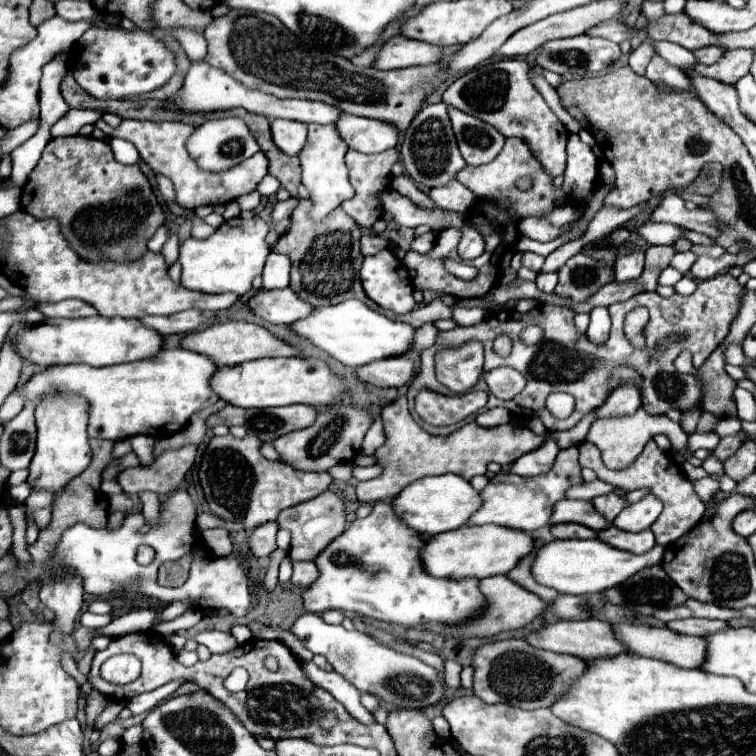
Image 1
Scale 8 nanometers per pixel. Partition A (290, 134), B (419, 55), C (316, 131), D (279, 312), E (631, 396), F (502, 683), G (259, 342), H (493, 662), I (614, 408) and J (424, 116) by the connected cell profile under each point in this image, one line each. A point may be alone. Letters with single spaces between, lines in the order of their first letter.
A
B
C
D
E I
F H
G
J

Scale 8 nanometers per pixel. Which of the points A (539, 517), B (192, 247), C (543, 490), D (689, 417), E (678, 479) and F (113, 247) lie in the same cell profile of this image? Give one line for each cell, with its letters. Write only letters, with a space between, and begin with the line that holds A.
A C
B
D
E
F

